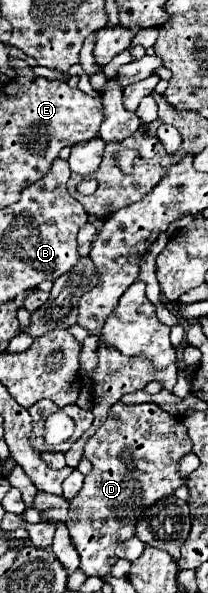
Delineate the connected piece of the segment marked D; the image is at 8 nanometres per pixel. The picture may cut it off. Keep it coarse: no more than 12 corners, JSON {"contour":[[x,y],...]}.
{"contour":[[113,404],[67,528],[87,576],[111,572],[135,510],[185,484],[183,422]]}

